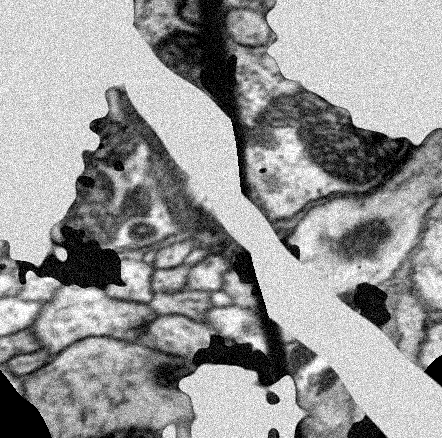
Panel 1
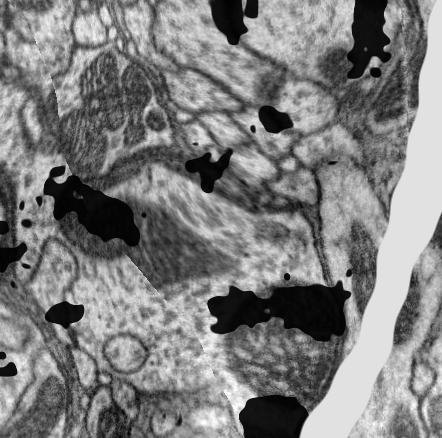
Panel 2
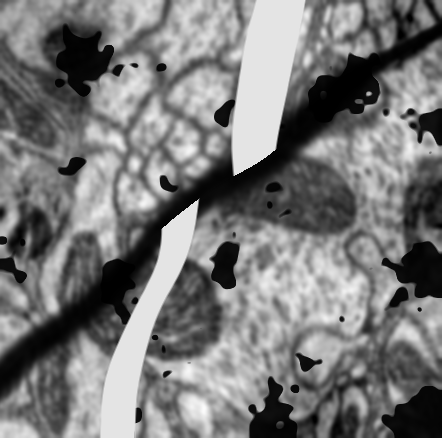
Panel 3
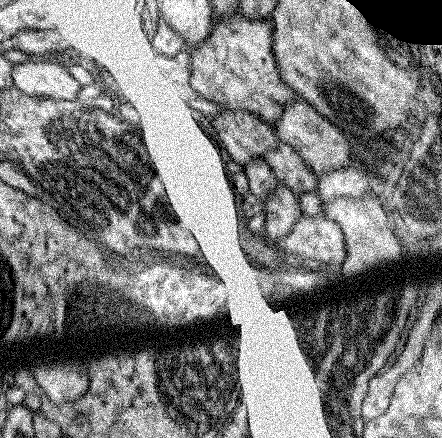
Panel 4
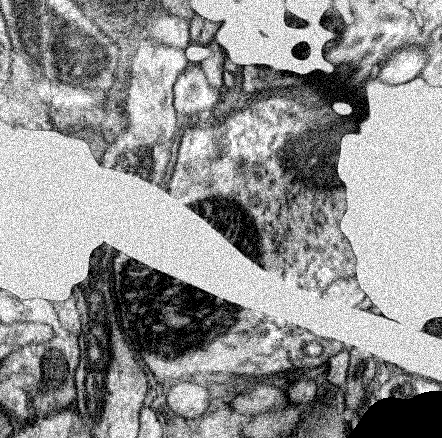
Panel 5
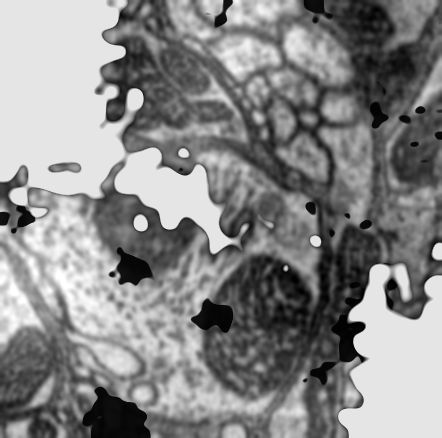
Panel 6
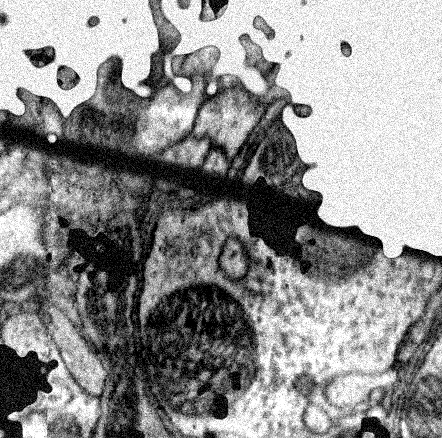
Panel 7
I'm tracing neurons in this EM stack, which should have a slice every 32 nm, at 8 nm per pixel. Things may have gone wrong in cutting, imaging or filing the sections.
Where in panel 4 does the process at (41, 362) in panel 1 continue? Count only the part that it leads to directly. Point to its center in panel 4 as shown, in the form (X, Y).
(256, 4)

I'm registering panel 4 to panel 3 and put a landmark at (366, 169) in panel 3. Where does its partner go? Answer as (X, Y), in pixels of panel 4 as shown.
(54, 257)

